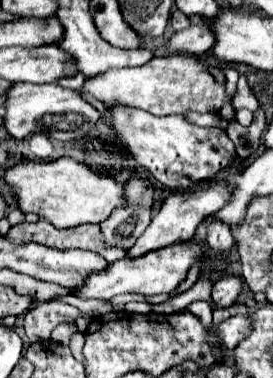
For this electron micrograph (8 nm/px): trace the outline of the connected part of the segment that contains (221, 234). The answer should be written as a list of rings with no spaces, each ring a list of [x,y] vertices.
[[[210,221],[208,237],[206,237],[206,247],[210,247],[210,251],[218,251],[220,249],[220,253],[230,253],[236,247],[236,243],[232,239],[230,229],[224,223]]]

